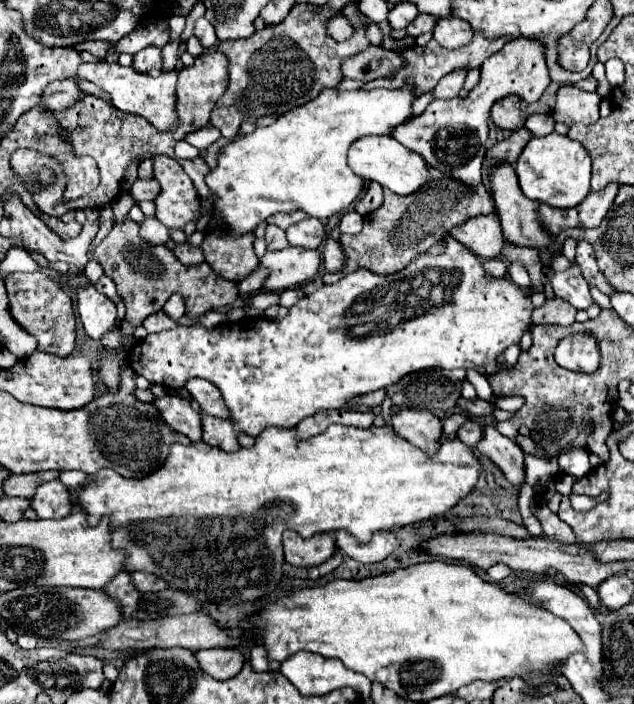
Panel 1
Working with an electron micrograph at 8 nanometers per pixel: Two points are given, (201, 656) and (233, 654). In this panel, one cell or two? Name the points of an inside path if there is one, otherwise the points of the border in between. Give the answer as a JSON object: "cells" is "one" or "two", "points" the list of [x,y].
{"cells":"one","points":[[217,655]]}

